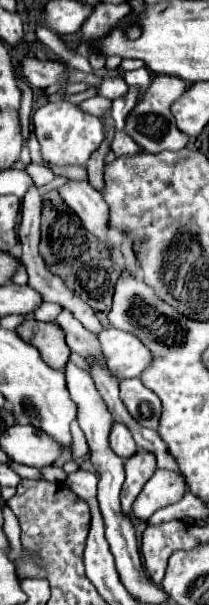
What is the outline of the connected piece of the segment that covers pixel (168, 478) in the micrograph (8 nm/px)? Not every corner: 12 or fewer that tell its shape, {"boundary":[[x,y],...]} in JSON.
{"boundary":[[157,469],[135,499],[133,515],[147,521],[157,509],[179,501],[181,475]]}

